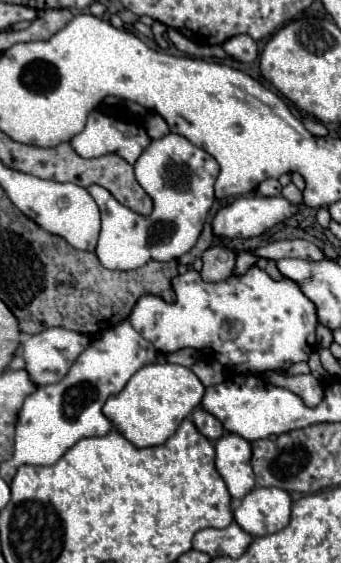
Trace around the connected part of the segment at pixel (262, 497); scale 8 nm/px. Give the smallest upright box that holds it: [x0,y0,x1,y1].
[235,488,291,536]

